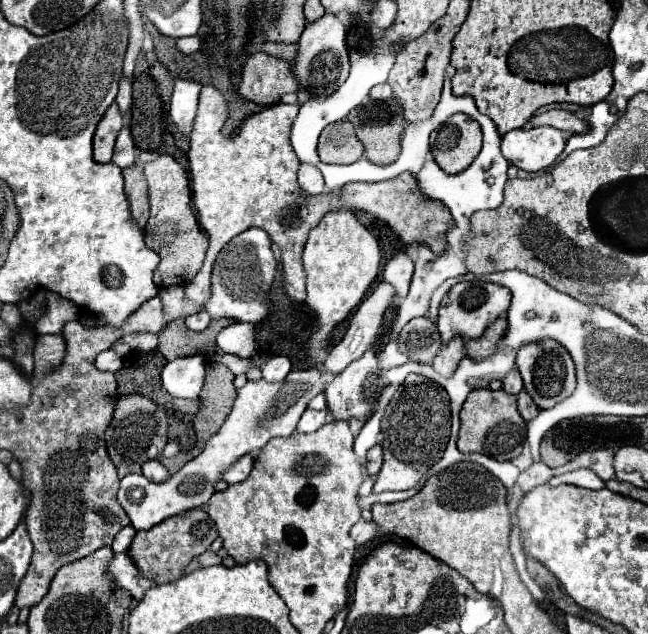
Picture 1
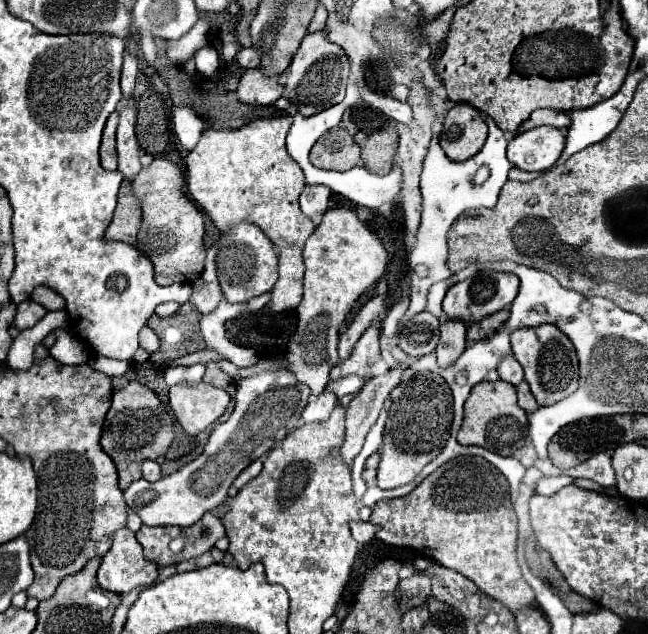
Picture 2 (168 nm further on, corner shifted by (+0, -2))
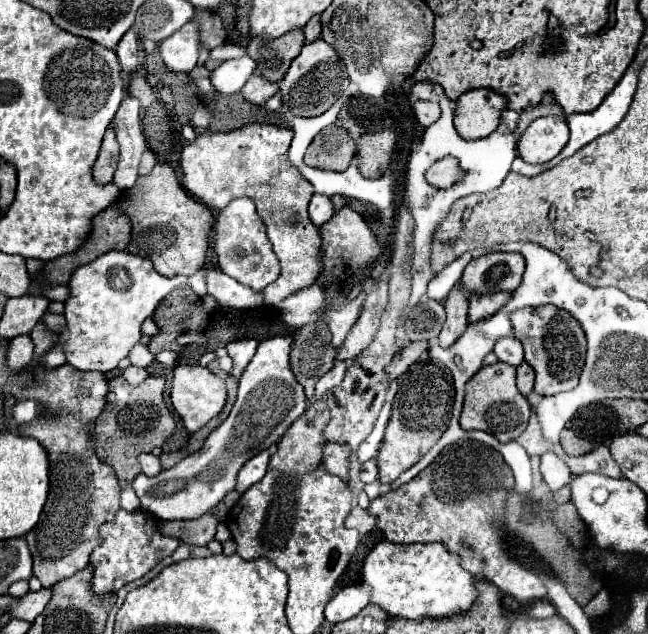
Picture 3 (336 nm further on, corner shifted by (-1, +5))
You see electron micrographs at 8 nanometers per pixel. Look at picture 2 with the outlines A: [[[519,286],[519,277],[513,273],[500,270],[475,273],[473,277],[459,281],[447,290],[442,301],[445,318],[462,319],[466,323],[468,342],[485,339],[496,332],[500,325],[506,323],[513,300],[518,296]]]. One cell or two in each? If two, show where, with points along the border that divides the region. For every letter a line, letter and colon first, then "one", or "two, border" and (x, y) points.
A: two, border (509, 310), (501, 308), (467, 325)

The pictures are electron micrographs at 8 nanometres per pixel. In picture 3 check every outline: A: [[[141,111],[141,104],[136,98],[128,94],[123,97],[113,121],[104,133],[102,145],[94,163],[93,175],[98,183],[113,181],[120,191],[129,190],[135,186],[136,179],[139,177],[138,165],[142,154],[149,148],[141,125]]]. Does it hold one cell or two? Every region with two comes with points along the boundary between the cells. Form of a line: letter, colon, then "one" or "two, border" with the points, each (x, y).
A: two, border (112, 123), (113, 132), (118, 144), (118, 160), (112, 176), (113, 180)

